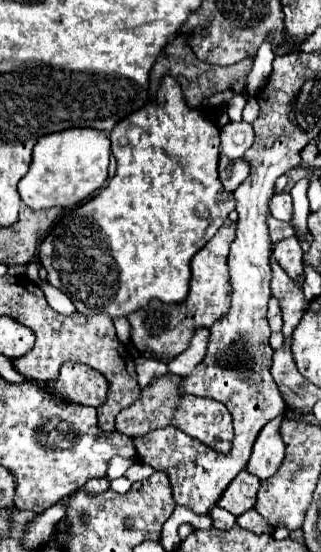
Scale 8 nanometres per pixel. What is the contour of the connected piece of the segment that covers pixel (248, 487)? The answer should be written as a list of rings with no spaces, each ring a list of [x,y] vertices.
[[[241,470],[233,478],[233,482],[229,484],[229,488],[221,496],[221,500],[217,502],[217,506],[231,512],[233,516],[239,516],[239,514],[251,510],[255,504],[259,484],[261,482],[255,476],[251,476],[247,470]]]

